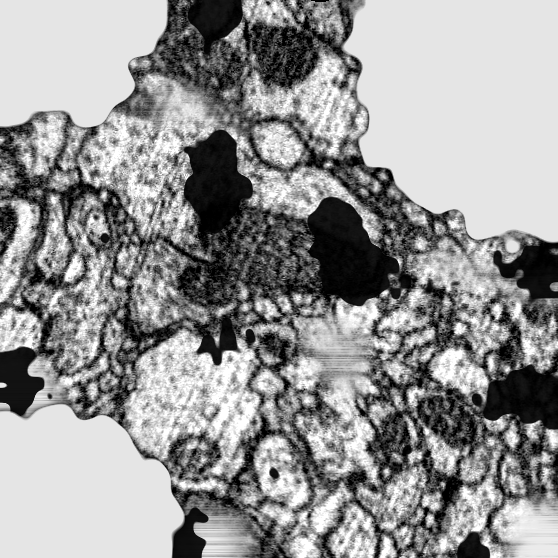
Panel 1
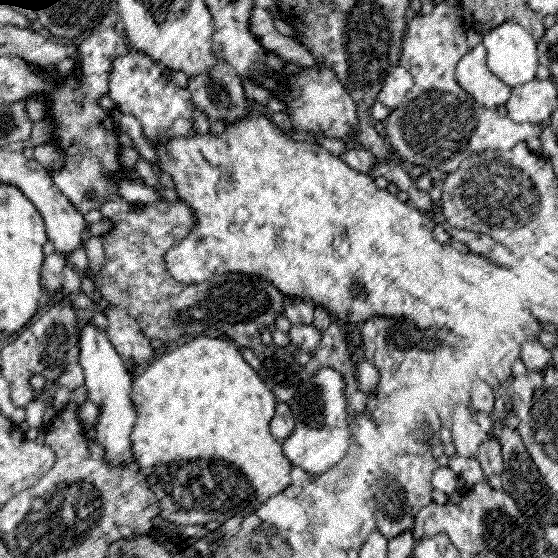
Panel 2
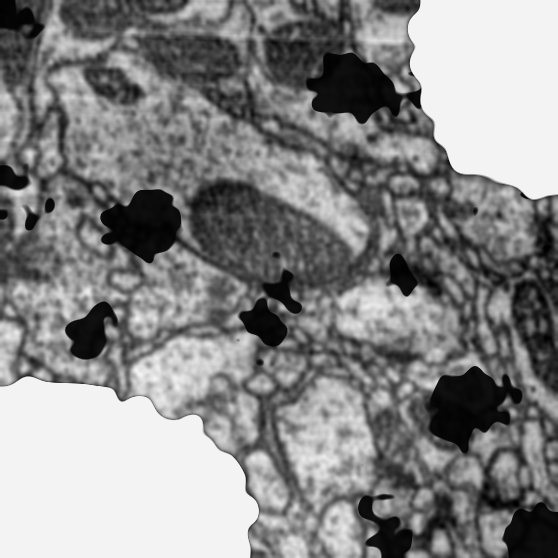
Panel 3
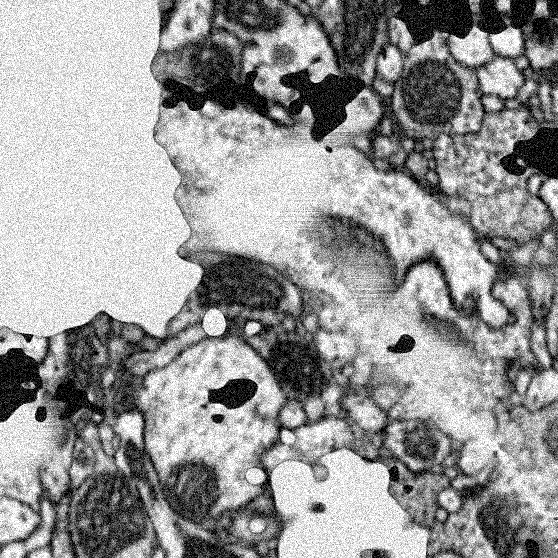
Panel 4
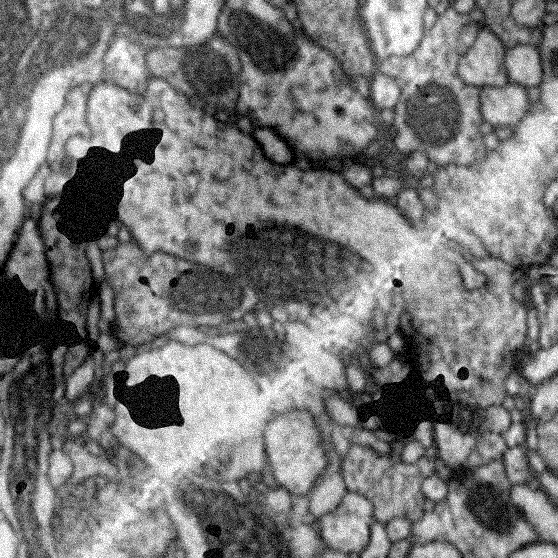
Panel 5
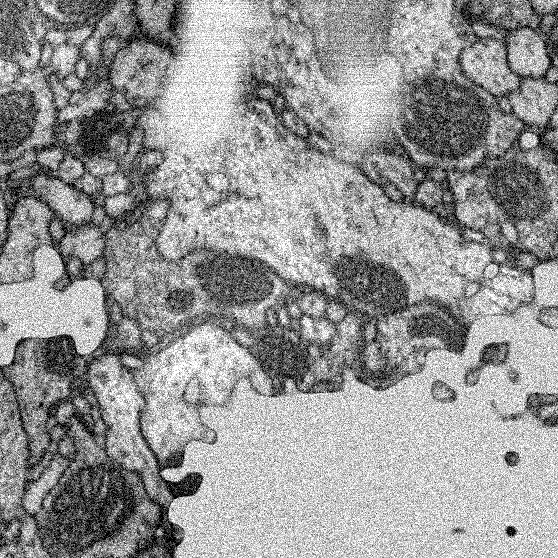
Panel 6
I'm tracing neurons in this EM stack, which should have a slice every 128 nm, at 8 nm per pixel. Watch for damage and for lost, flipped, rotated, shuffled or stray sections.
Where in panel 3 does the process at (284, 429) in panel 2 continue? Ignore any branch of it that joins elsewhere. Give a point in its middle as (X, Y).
(262, 385)

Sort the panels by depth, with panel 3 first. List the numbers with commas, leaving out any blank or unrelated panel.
3, 1, 5, 4, 6, 2

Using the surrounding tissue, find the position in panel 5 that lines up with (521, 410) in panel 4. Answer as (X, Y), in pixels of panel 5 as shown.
(532, 409)

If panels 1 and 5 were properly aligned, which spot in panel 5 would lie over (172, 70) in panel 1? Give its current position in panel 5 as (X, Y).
(161, 71)

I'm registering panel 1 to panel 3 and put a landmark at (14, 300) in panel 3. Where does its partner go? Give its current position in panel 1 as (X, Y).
(29, 303)

